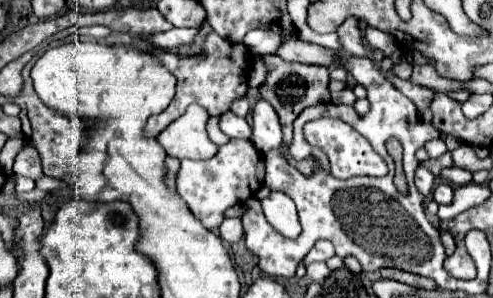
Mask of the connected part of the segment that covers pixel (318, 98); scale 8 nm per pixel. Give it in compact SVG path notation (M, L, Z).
M265 55L263 61L267 61L269 65L269 73L267 73L267 79L265 83L259 87L259 93L265 101L269 101L273 105L273 109L279 113L281 117L281 127L283 127L283 145L279 147L283 151L283 155L287 157L287 161L291 161L291 165L299 167L305 175L311 175L315 173L317 169L317 159L315 157L307 157L303 161L295 161L287 149L291 145L291 137L293 137L293 121L295 117L309 105L317 105L317 103L327 103L331 101L331 95L329 95L329 71L327 67L321 67L321 65L303 65L303 63L289 63L289 61L283 61L279 59L277 55Z

